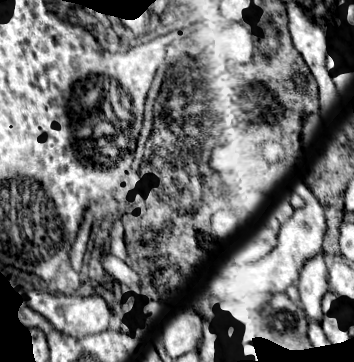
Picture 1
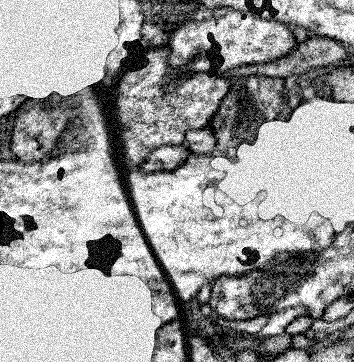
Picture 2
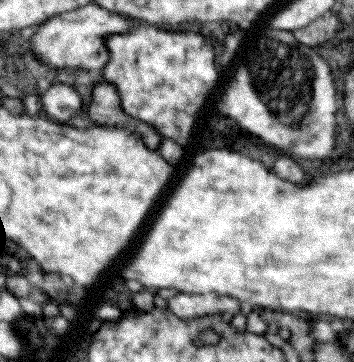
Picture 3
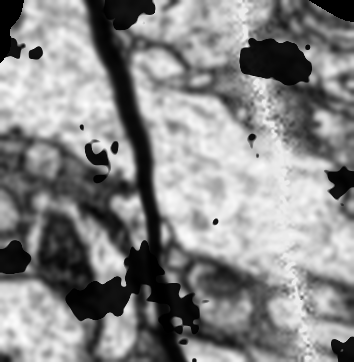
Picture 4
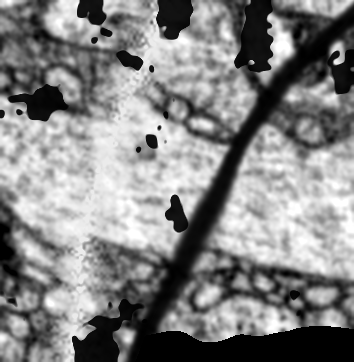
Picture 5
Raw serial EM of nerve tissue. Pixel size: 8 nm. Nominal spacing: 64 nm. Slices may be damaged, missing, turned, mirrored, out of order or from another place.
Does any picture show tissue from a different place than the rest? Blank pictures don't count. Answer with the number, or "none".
1

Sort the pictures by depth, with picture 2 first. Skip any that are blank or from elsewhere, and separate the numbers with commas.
2, 4, 5, 3

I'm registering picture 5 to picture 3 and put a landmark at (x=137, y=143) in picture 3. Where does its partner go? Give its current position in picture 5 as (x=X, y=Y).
(x=143, y=104)

